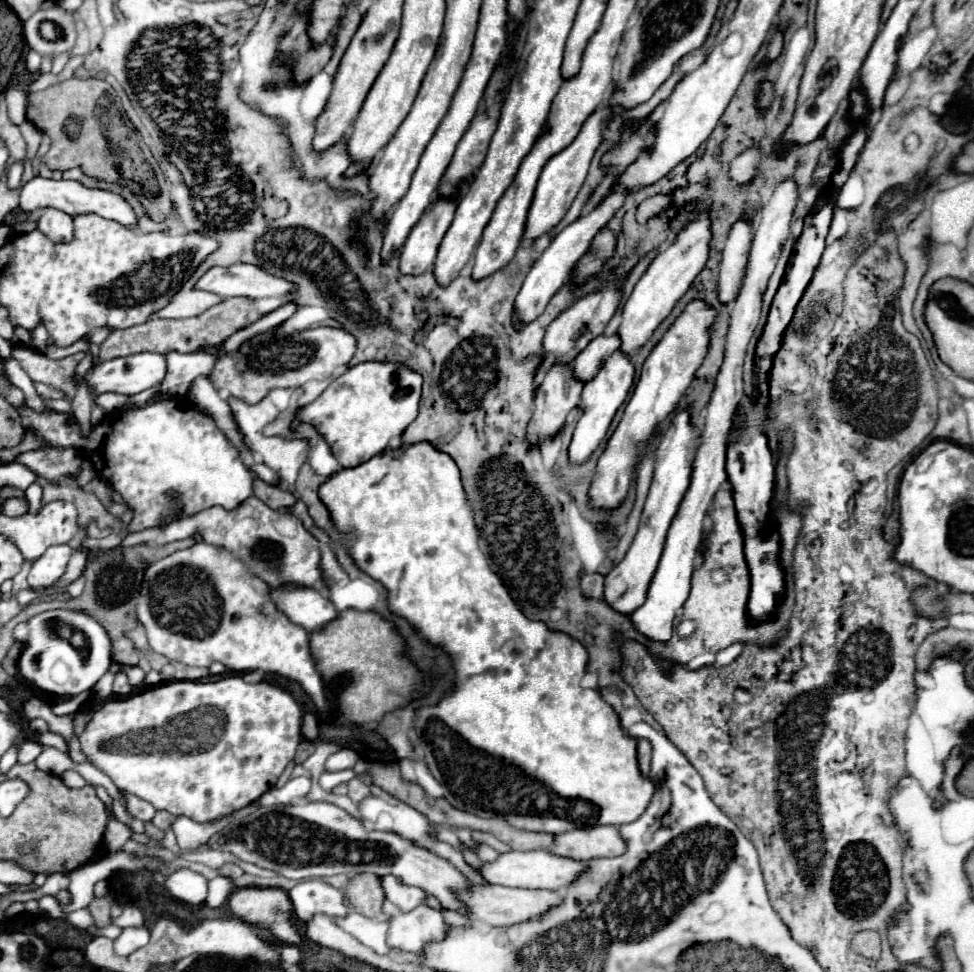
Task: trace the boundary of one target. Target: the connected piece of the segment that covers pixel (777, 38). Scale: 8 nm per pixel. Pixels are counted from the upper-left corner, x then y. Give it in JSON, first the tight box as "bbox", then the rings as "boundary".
{"bbox":[766,32,782,62],"boundary":[[[774,32],[772,36],[770,36],[770,42],[766,44],[766,62],[770,62],[770,60],[774,60],[774,58],[778,58],[778,54],[782,52],[782,32]]]}

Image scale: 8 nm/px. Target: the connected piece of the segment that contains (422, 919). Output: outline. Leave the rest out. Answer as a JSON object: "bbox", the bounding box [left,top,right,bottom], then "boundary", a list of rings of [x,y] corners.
{"bbox":[388,906,446,956],"boundary":[[[418,906],[412,912],[400,912],[390,918],[388,946],[422,956],[424,944],[446,936],[446,928],[440,910]]]}

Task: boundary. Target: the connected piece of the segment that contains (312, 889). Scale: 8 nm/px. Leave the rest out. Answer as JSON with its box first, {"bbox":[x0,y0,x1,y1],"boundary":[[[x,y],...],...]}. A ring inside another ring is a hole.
{"bbox":[288,882,348,918],"boundary":[[[302,882],[288,892],[294,910],[300,918],[310,918],[316,912],[328,916],[346,916],[348,908],[342,904],[342,892],[324,882]]]}

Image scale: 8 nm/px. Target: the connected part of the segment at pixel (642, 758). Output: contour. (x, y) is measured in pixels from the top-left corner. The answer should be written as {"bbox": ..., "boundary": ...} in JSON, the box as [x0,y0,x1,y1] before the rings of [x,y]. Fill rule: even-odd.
{"bbox":[636,740,650,778],"boundary":[[[638,740],[636,744],[636,754],[638,754],[638,768],[640,768],[640,774],[646,778],[650,774],[650,742],[648,740]]]}

